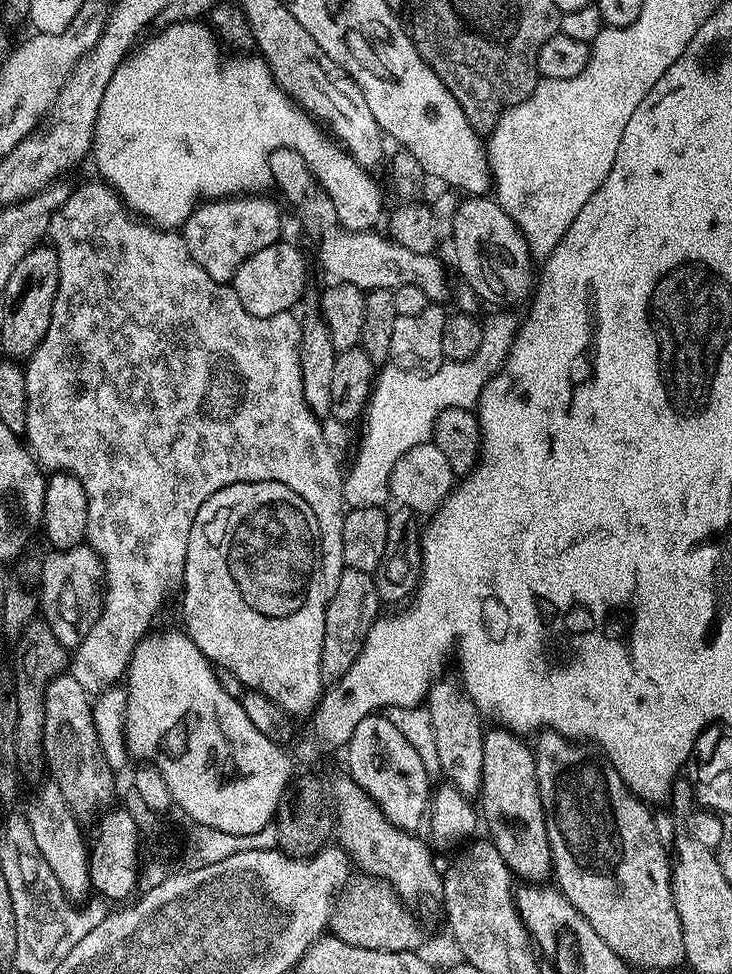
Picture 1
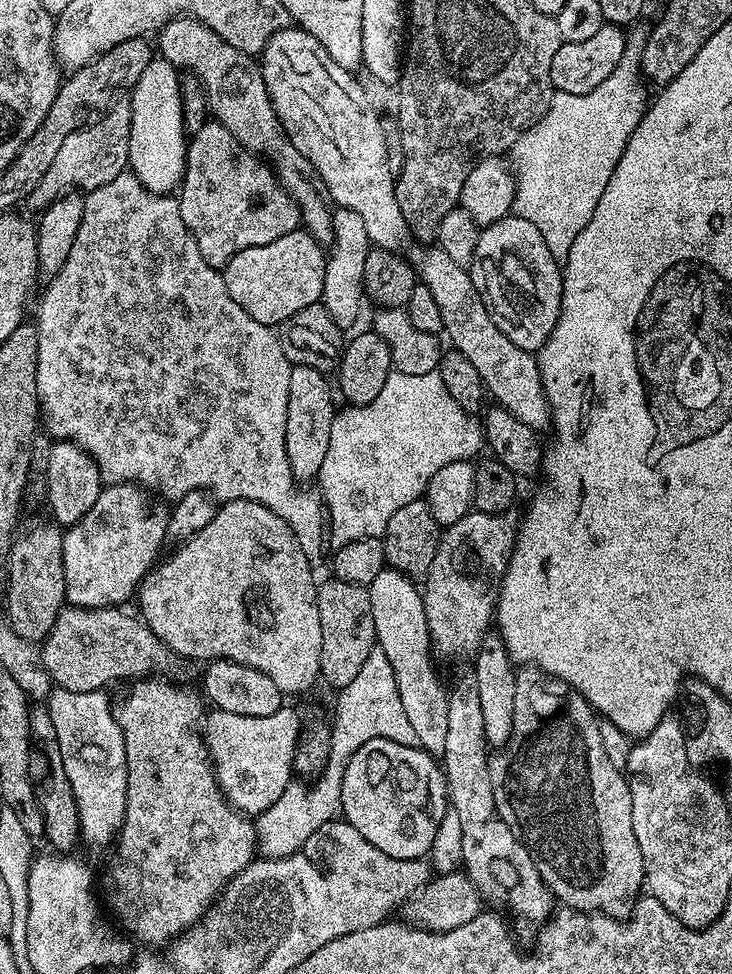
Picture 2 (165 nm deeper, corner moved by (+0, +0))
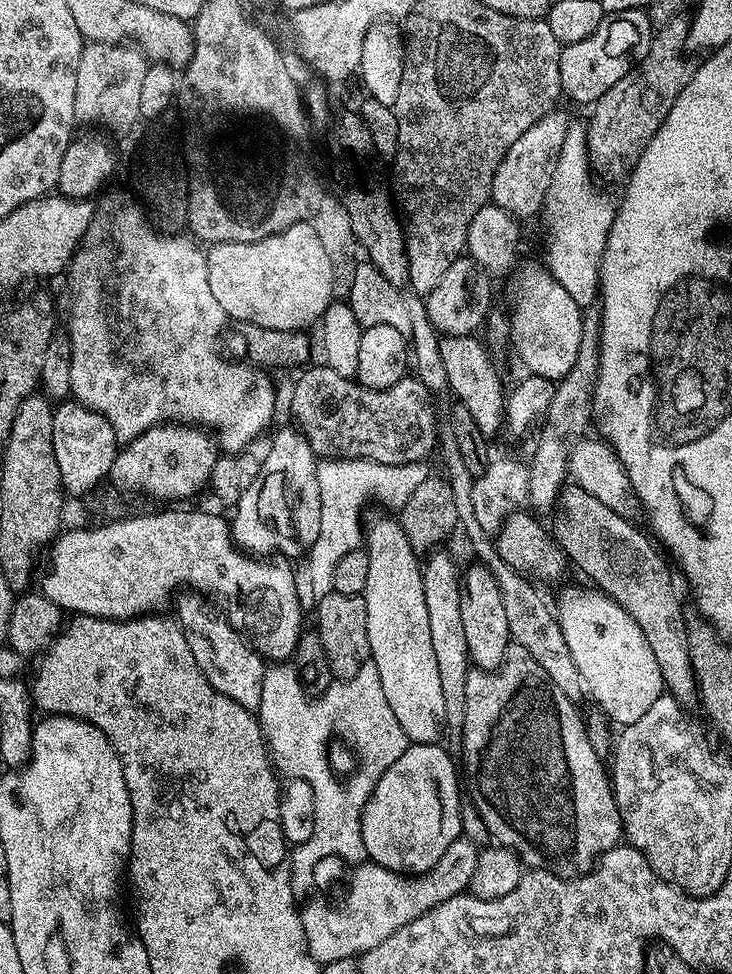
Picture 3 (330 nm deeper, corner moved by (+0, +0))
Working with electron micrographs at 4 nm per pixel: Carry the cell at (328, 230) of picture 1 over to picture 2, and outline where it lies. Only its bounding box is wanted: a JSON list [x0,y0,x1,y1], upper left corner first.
[159,17,334,246]

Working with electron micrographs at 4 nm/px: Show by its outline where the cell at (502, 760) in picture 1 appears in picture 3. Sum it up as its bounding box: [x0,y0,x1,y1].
[462,562,513,672]

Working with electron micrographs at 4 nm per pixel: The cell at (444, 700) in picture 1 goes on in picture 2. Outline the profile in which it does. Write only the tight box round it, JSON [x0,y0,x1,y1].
[421,506,523,659]

